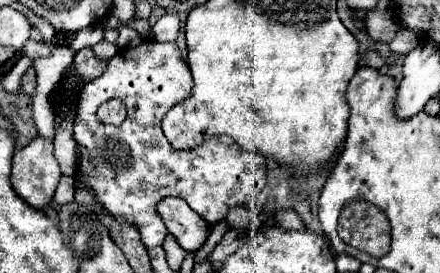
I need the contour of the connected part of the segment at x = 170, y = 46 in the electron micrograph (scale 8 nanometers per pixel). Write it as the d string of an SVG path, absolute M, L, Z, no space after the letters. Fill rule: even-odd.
M147 39L139 47L121 49L107 63L103 75L85 83L79 103L77 103L75 141L81 153L83 183L89 185L97 193L97 201L101 203L103 209L107 209L117 219L135 223L147 247L161 245L165 239L165 227L161 227L161 219L155 211L155 205L161 197L167 197L167 195L181 197L205 221L219 223L225 219L229 207L249 203L265 187L265 171L267 171L265 161L267 159L261 153L241 151L241 147L237 147L237 143L229 135L211 137L201 147L195 147L189 151L173 149L171 143L165 139L165 133L161 131L161 119L175 103L179 103L179 99L189 95L191 87L193 87L191 71L179 47L175 43L157 43L153 39ZM109 99L121 99L127 107L127 119L121 125L103 125L95 117L97 107Z

